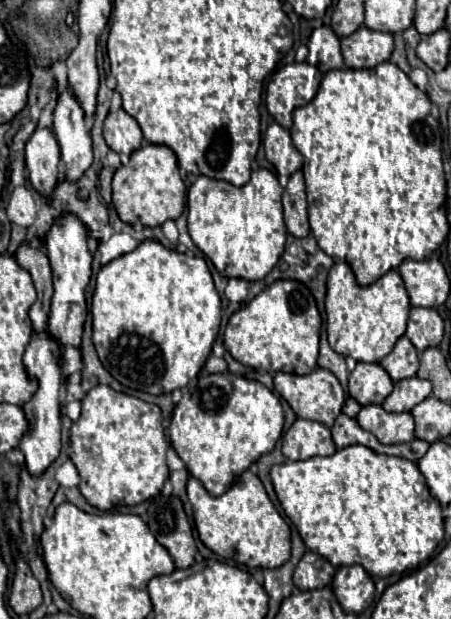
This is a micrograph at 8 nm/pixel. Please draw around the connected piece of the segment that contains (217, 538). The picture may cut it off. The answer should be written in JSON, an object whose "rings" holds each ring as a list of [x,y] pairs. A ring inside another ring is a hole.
{"rings":[[[244,471],[238,481],[218,497],[212,497],[198,479],[190,477],[188,499],[194,509],[194,523],[200,539],[216,555],[242,563],[248,569],[276,569],[290,559],[290,527],[270,501],[258,475],[252,471]],[[234,547],[238,547],[236,555],[232,553]]]}

